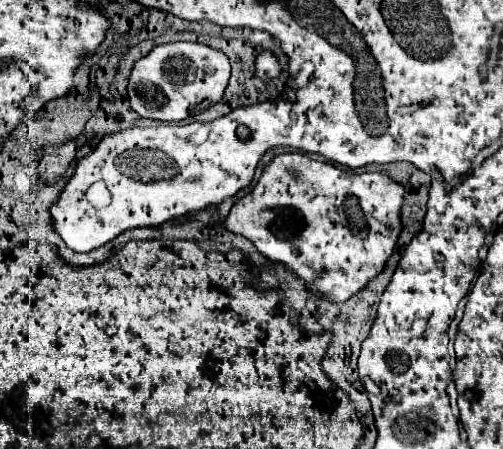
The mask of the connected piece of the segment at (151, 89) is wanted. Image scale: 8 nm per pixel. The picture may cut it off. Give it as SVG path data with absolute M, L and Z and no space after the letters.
M170 42L154 46L148 56L140 58L128 78L130 108L142 118L160 122L180 122L196 114L206 102L220 102L230 78L228 56L216 48L196 42Z

